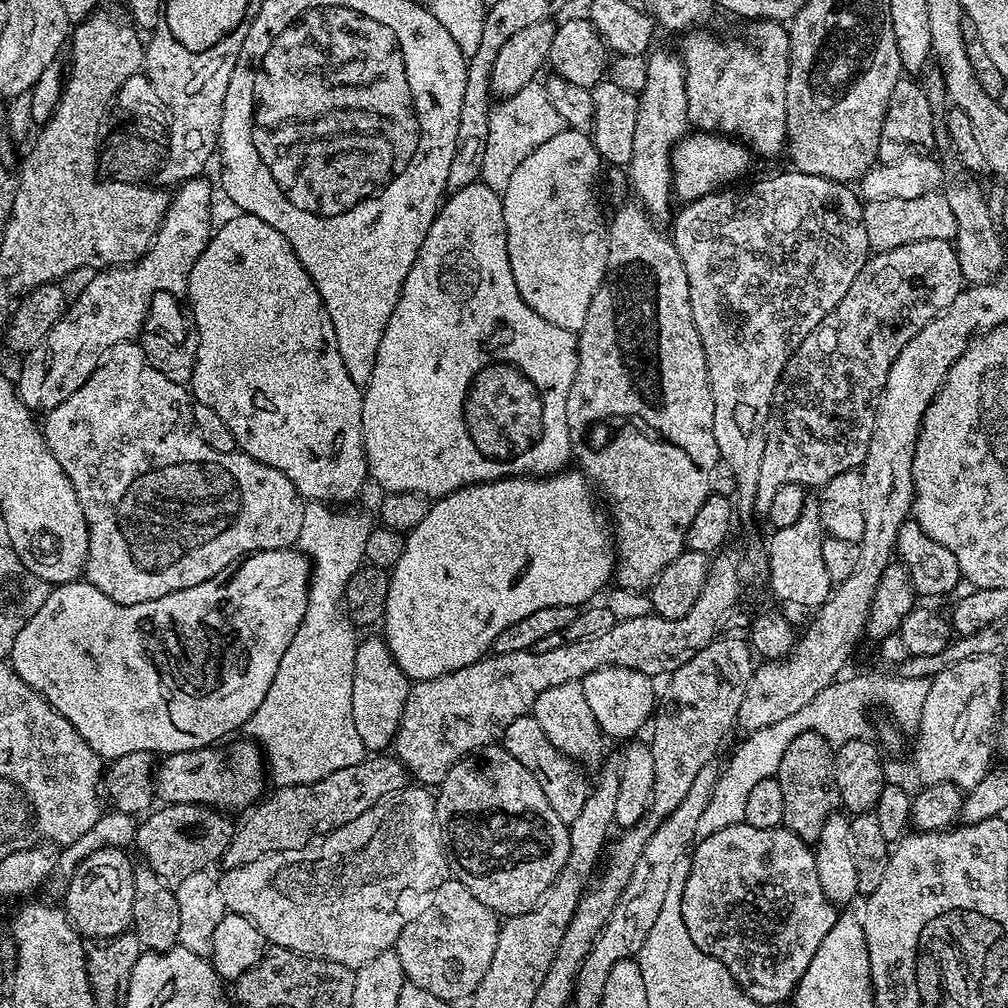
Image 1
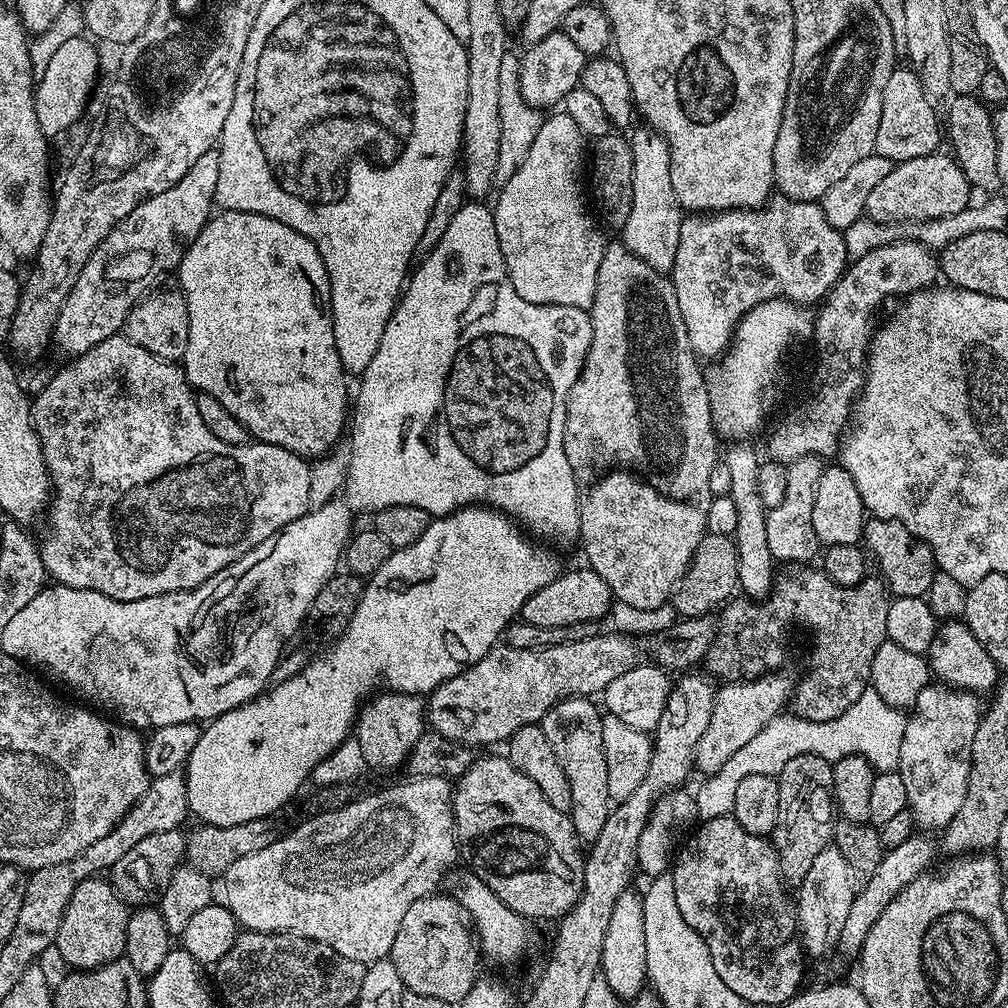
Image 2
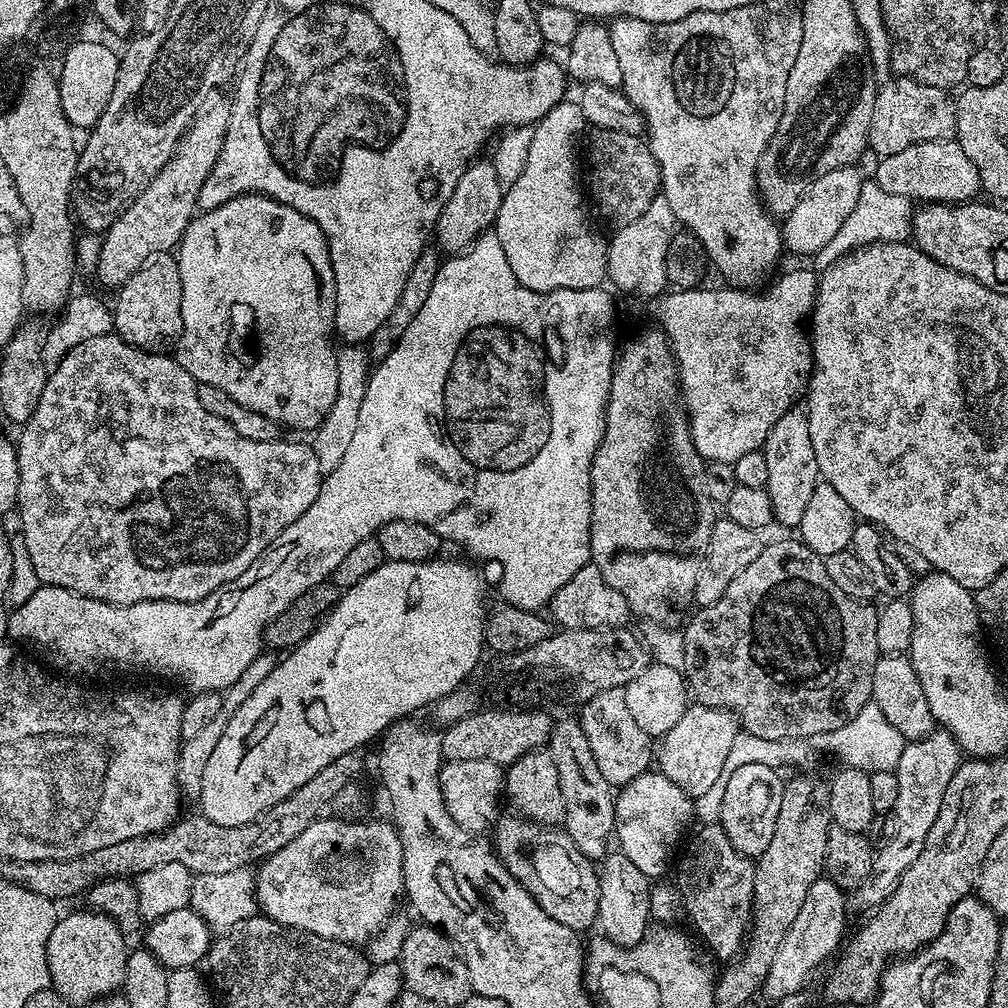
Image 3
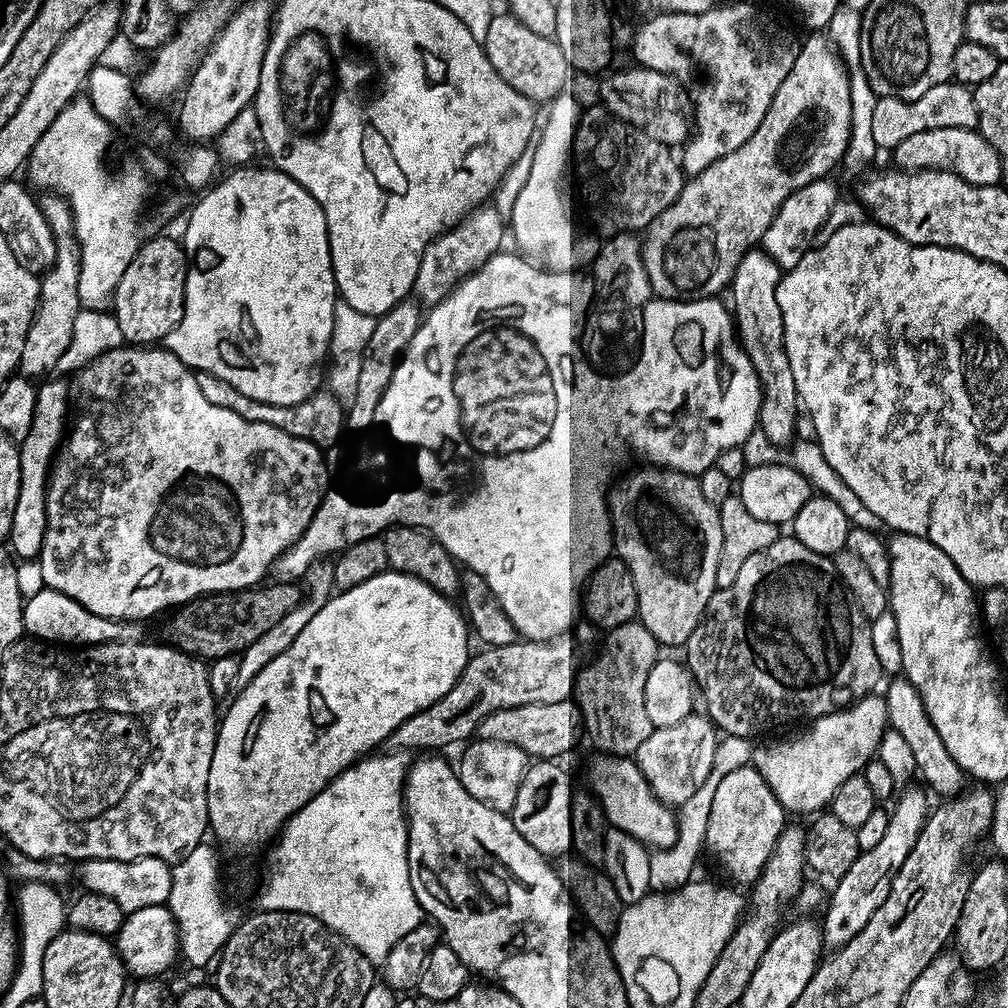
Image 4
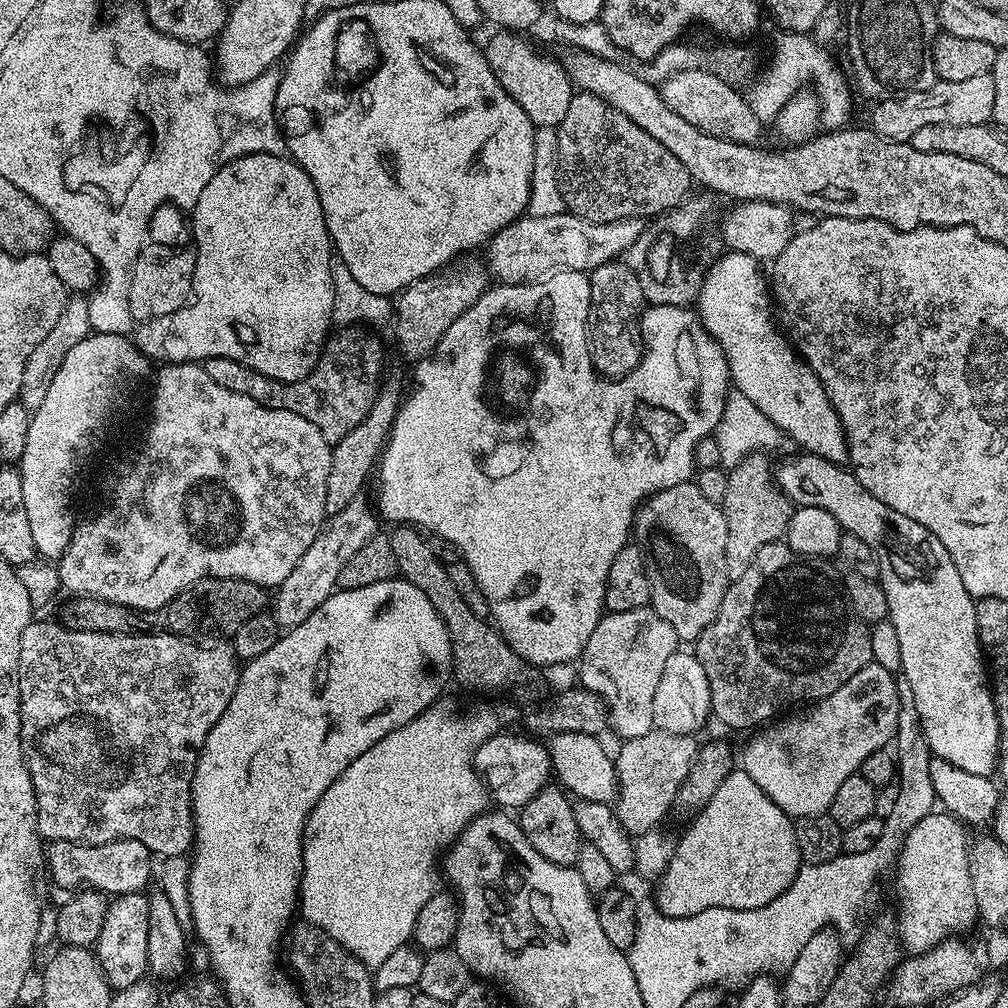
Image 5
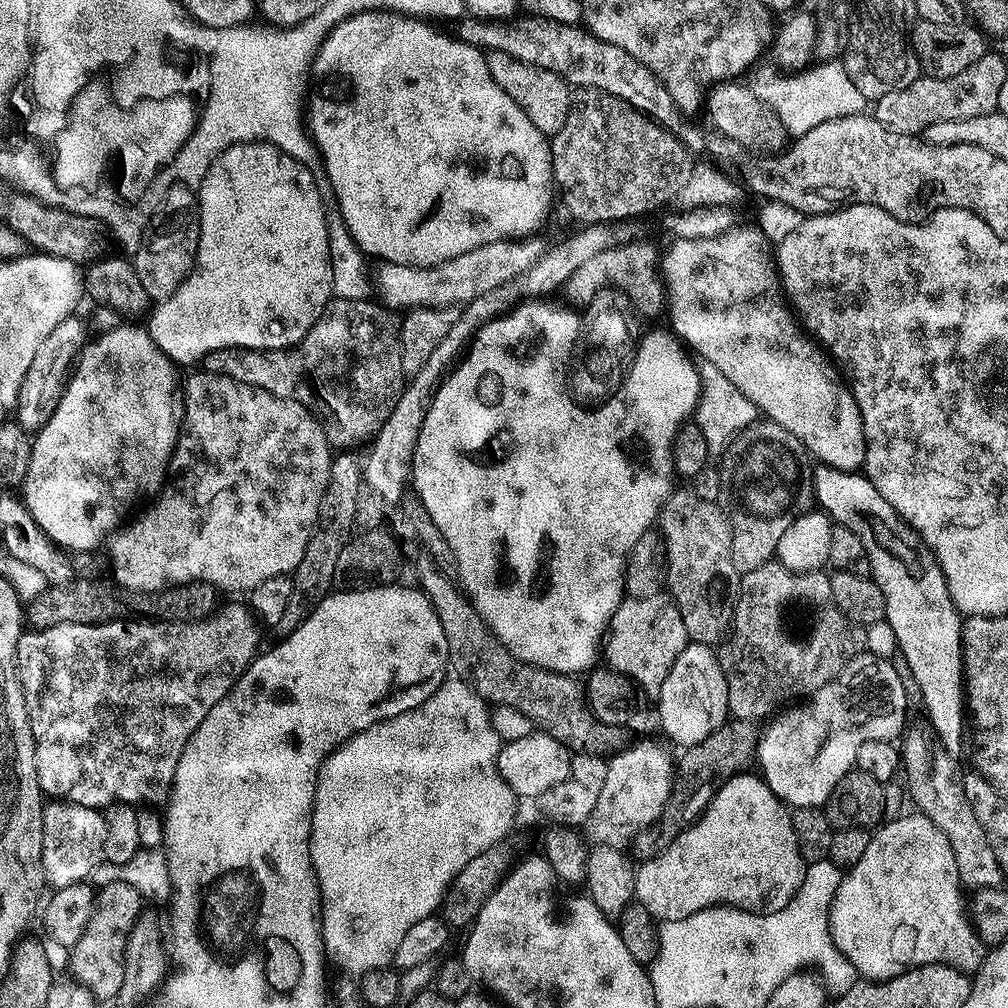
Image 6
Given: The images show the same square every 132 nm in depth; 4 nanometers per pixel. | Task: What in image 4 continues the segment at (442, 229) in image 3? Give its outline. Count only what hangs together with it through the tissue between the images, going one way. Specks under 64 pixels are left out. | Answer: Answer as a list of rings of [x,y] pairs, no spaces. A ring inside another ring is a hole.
[[[481,206],[467,212],[462,219],[444,229],[426,246],[414,285],[414,296],[421,305],[431,306],[442,302],[454,291],[461,280],[478,271],[494,253],[505,247],[506,220],[496,208]]]

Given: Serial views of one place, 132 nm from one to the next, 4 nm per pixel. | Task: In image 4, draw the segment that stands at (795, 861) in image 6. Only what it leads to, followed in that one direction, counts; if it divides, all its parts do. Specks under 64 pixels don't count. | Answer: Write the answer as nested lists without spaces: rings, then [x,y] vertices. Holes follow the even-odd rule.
[[[754,767],[739,768],[726,774],[726,778],[718,782],[718,790],[714,790],[704,844],[708,852],[712,851],[713,858],[728,871],[730,879],[751,886],[771,858],[784,827],[784,807],[780,805],[778,798],[774,798],[770,786],[766,786],[766,778],[762,778],[762,774],[758,774]]]

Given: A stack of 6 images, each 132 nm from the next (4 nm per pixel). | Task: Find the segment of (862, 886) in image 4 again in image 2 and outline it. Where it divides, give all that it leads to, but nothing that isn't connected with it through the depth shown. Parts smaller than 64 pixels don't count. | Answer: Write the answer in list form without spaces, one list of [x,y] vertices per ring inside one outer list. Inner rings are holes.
[[[930,682],[918,694],[914,711],[906,719],[906,734],[902,738],[902,754],[898,769],[906,786],[906,798],[917,829],[943,830],[958,814],[966,799],[970,778],[970,754],[974,730],[978,730],[982,715],[981,697],[946,684]]]

